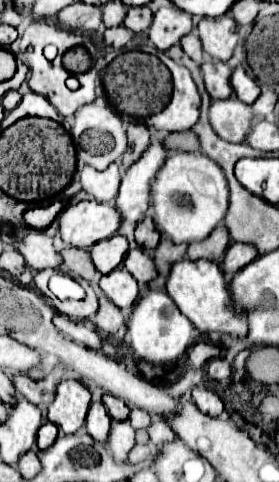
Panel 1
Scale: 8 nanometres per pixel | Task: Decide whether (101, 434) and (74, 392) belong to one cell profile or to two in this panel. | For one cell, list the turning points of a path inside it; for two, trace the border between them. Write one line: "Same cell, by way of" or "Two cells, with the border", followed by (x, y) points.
Two cells, with the border (84, 425), (85, 418), (90, 403), (92, 401)

